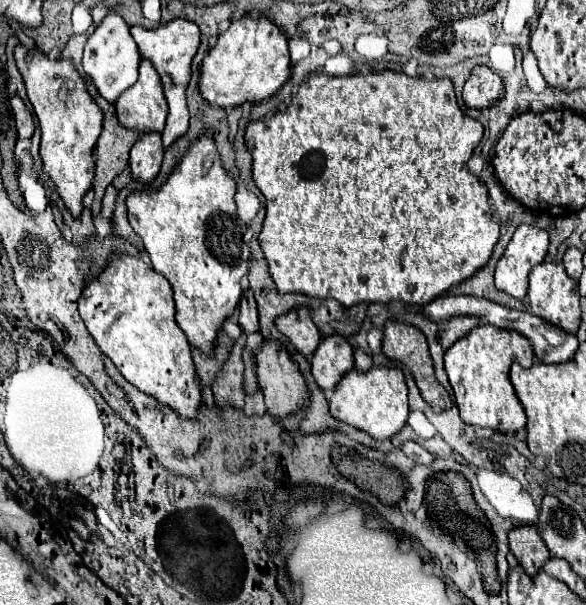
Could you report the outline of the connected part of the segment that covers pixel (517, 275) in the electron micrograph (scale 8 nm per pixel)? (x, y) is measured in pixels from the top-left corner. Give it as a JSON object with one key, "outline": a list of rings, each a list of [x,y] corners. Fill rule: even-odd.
{"outline":[[[529,224],[517,226],[503,258],[497,262],[495,286],[497,290],[525,300],[527,294],[527,276],[533,266],[541,264],[547,256],[549,234]]]}

